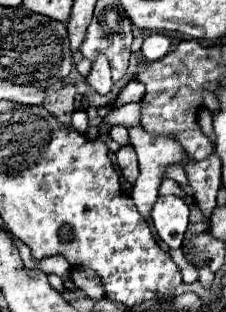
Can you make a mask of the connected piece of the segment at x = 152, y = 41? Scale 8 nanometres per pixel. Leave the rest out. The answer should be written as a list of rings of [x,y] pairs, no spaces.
[[[151,33],[149,37],[145,37],[141,53],[145,55],[147,61],[157,61],[169,53],[169,45],[171,45],[169,37],[165,37],[161,33]]]

